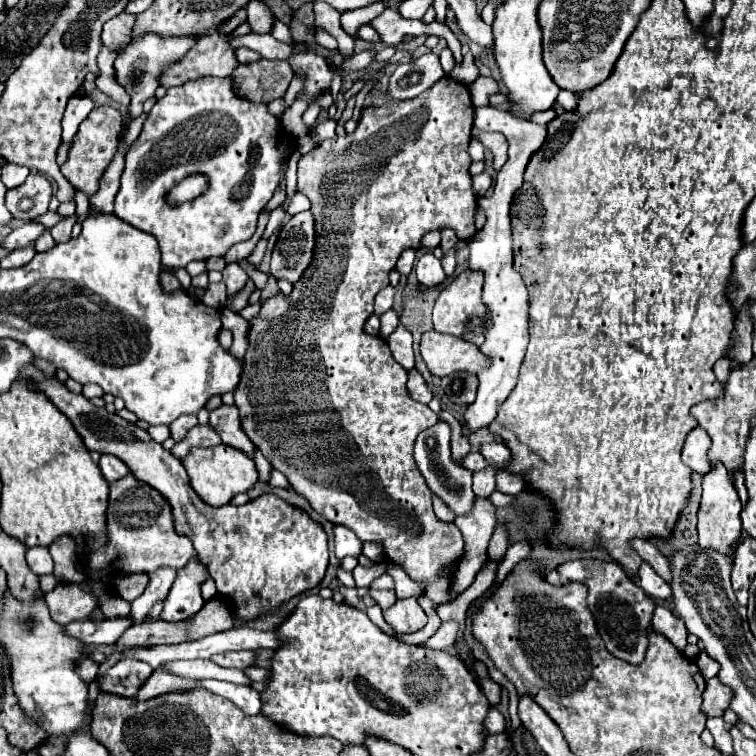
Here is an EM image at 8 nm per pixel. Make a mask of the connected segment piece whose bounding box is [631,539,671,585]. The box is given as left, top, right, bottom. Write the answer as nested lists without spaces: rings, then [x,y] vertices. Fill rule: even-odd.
[[[633,539],[631,541],[633,549],[637,549],[637,553],[643,557],[645,563],[649,563],[653,567],[653,571],[665,579],[665,583],[671,585],[671,565],[669,565],[669,559],[649,541],[643,541],[643,539]]]

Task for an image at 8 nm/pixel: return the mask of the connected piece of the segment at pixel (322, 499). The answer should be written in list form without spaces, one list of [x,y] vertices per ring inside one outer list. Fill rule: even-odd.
[[[441,79],[437,81],[431,89],[421,93],[415,99],[409,101],[389,101],[387,93],[375,95],[375,101],[371,107],[363,111],[363,117],[355,129],[355,133],[345,135],[345,137],[333,137],[325,139],[319,147],[315,147],[311,153],[303,155],[299,159],[299,169],[297,169],[297,187],[303,195],[311,199],[311,213],[315,219],[315,233],[317,233],[317,243],[313,249],[313,261],[309,269],[303,273],[301,281],[293,283],[291,295],[273,295],[269,299],[261,301],[261,311],[255,319],[249,321],[249,347],[243,357],[243,373],[241,373],[241,385],[235,389],[235,405],[239,409],[241,417],[241,427],[247,433],[247,437],[253,441],[253,445],[265,455],[265,459],[281,471],[291,487],[303,495],[311,507],[321,513],[327,521],[335,525],[345,525],[349,527],[363,543],[373,541],[379,543],[383,549],[383,555],[387,561],[397,563],[403,567],[403,571],[413,579],[413,581],[423,581],[427,583],[427,593],[429,599],[437,603],[449,603],[449,579],[439,577],[439,567],[453,565],[461,559],[463,555],[463,537],[461,531],[451,525],[451,523],[441,523],[431,507],[431,491],[419,473],[415,461],[413,461],[413,443],[417,435],[433,426],[439,419],[427,405],[417,403],[409,397],[407,393],[407,371],[393,361],[393,355],[389,353],[389,347],[385,345],[383,339],[371,337],[363,331],[363,325],[367,317],[373,313],[373,301],[375,295],[389,285],[389,271],[395,269],[397,259],[401,251],[405,249],[421,249],[421,239],[427,231],[443,231],[443,229],[453,229],[457,239],[469,239],[477,229],[473,227],[473,215],[477,209],[477,197],[471,187],[471,175],[469,175],[469,165],[471,159],[467,155],[467,147],[471,141],[471,129],[473,129],[473,103],[469,97],[469,87],[455,81],[455,79]]]

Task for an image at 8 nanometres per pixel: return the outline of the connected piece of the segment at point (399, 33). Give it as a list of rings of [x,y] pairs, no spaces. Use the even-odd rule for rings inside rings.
[[[385,9],[383,15],[379,15],[371,27],[375,27],[381,35],[381,41],[385,41],[387,45],[397,45],[405,39],[405,35],[419,36],[423,34],[436,35],[447,39],[449,43],[449,49],[453,51],[453,57],[455,57],[455,63],[461,65],[463,61],[463,55],[461,55],[461,43],[459,39],[455,37],[455,33],[447,27],[447,25],[441,25],[437,21],[433,21],[430,24],[423,23],[423,21],[411,21],[411,19],[405,19],[401,17],[399,11],[395,9]],[[389,17],[389,19],[387,19]],[[379,19],[379,21],[377,21]],[[379,25],[379,27],[377,27]]]

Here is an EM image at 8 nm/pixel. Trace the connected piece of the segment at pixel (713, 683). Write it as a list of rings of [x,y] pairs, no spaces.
[[[713,677],[707,681],[707,689],[703,693],[703,711],[711,715],[723,715],[729,709],[729,701],[733,699],[733,693],[729,693],[727,685],[721,685],[719,677]]]

